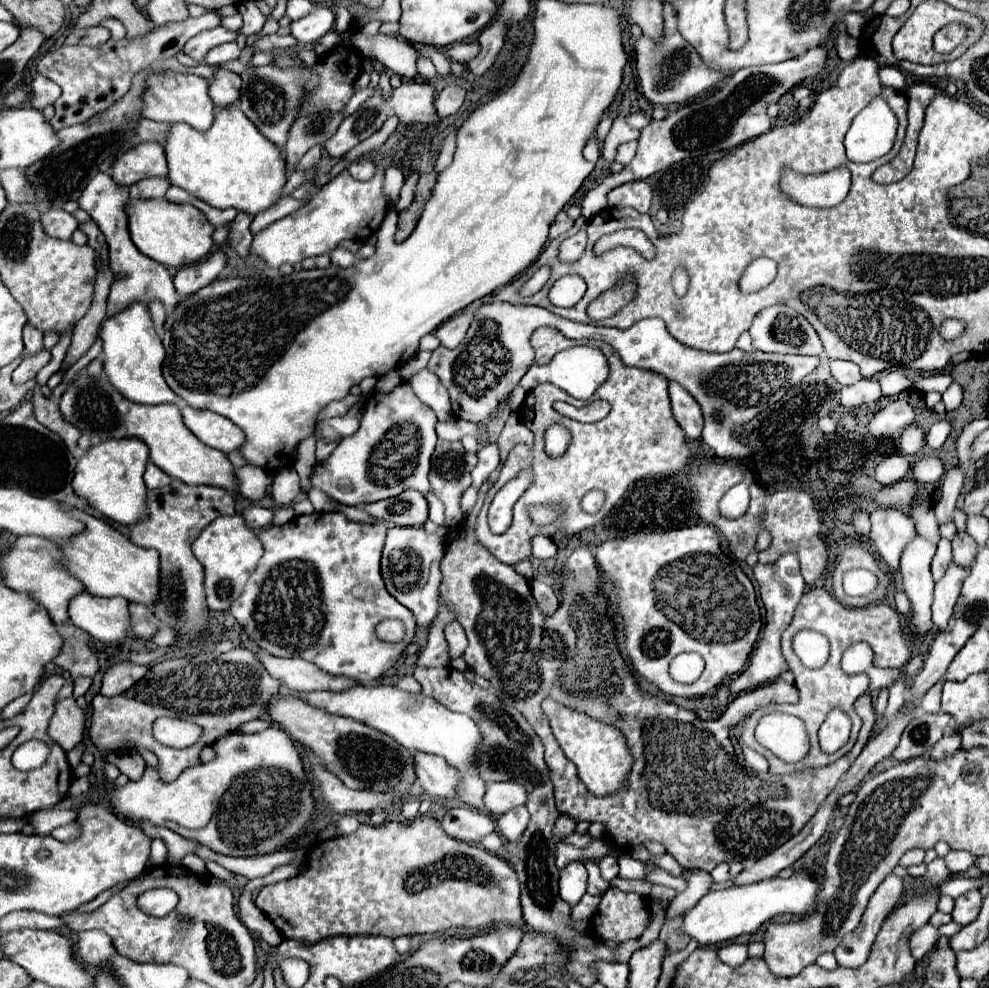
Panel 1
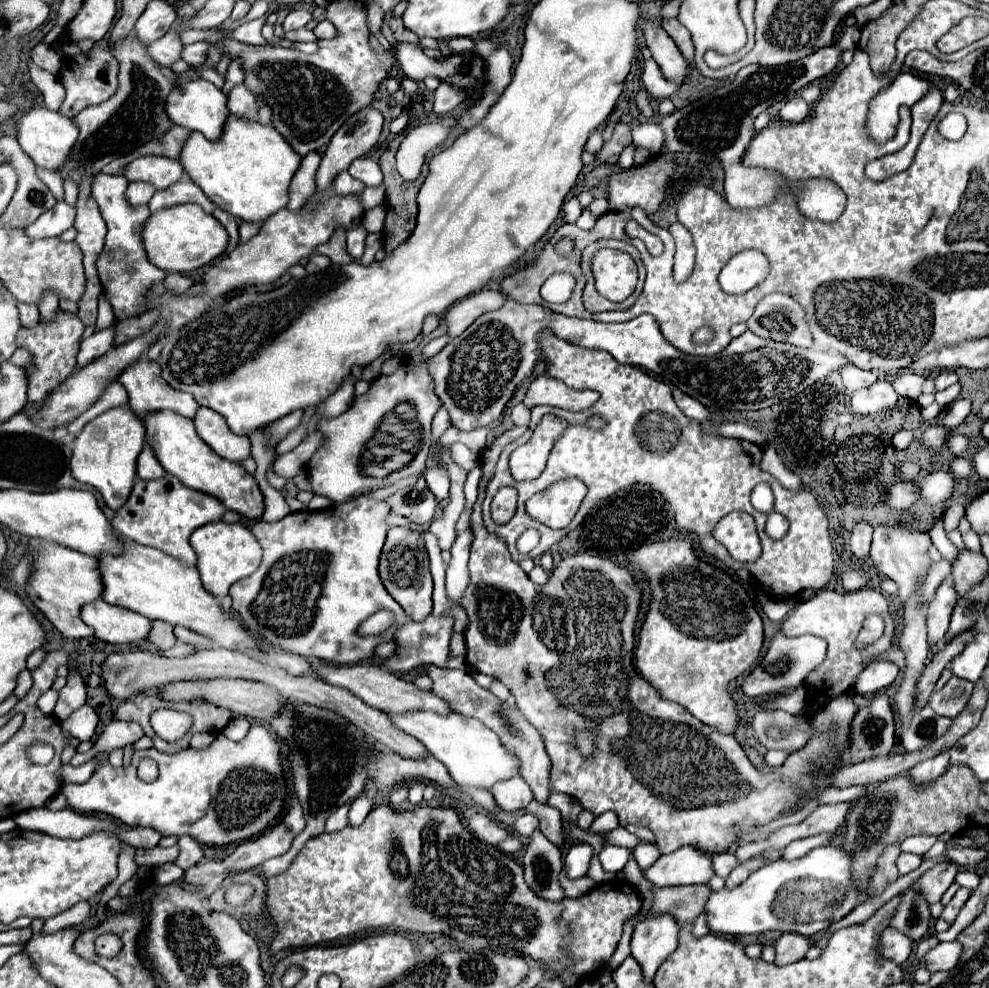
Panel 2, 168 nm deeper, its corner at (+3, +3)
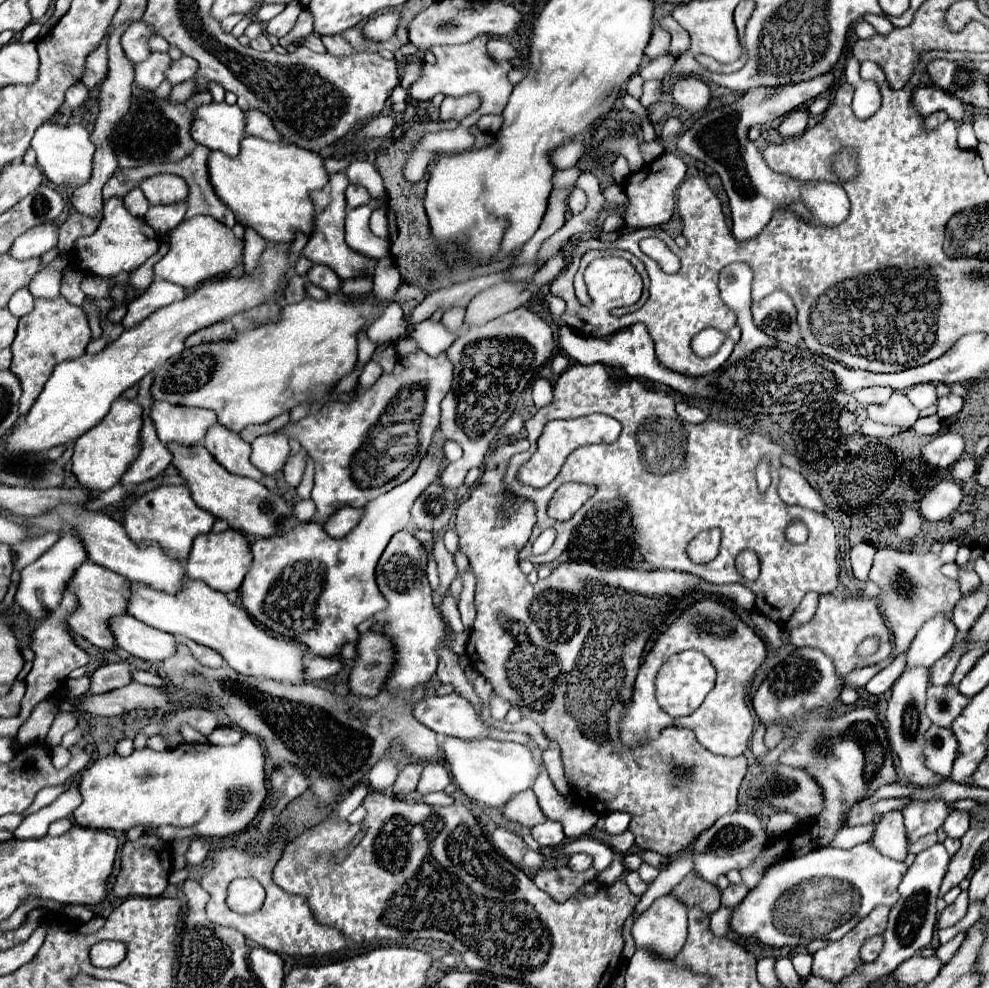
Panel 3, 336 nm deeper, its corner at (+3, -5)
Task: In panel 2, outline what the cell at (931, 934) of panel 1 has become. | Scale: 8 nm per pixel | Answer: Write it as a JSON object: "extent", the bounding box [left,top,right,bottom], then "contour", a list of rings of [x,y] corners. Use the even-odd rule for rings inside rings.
{"extent":[880,929,914,963],"contour":[[[884,929],[884,933],[880,935],[880,949],[882,949],[882,955],[896,961],[896,963],[904,963],[912,951],[912,945],[914,941],[900,933],[898,929]]]}

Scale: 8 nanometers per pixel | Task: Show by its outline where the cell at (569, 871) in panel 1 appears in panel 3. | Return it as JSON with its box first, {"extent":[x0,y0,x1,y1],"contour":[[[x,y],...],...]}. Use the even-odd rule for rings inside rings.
{"extent":[568,853,592,871],"contour":[[[574,853],[568,861],[568,867],[574,871],[586,871],[588,867],[592,867],[592,857],[586,853]]]}

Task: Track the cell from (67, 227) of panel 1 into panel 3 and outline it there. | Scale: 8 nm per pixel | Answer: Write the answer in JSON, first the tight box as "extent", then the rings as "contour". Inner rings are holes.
{"extent":[8,223,58,261],"contour":[[[44,223],[16,237],[12,247],[8,249],[8,255],[18,261],[26,261],[32,257],[40,257],[42,253],[56,247],[56,243],[58,243],[58,227],[54,223]]]}

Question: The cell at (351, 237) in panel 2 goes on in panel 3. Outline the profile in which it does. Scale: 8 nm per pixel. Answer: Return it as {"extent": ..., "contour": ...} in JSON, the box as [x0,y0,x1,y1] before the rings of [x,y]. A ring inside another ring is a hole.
{"extent":[346,205,388,259],"contour":[[[362,205],[356,209],[350,209],[346,215],[346,241],[348,245],[372,259],[382,259],[388,255],[388,241],[376,237],[370,231],[370,205]]]}

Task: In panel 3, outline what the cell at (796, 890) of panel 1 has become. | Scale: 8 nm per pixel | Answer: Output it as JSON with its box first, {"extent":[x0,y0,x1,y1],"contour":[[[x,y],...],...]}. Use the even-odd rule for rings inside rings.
{"extent":[730,843,908,947],"contour":[[[860,843],[852,849],[822,847],[822,849],[814,849],[804,857],[782,859],[780,863],[774,863],[764,873],[760,883],[752,891],[748,891],[746,899],[738,907],[734,907],[734,915],[730,921],[732,931],[740,935],[756,937],[758,941],[772,947],[806,945],[812,939],[826,937],[836,927],[840,927],[840,933],[846,933],[856,923],[860,923],[874,907],[896,905],[896,901],[900,899],[898,885],[906,869],[908,867],[904,861],[900,863],[896,859],[884,857],[882,853],[878,853],[878,849],[872,843]]]}

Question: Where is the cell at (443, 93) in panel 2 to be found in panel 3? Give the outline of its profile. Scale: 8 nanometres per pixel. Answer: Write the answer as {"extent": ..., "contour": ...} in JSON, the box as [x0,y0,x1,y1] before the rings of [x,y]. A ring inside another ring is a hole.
{"extent":[440,95,480,121],"contour":[[[468,95],[468,97],[460,97],[460,99],[446,97],[440,107],[440,119],[442,121],[450,121],[450,119],[462,121],[470,113],[474,113],[478,107],[480,107],[480,97],[476,97],[476,95]]]}

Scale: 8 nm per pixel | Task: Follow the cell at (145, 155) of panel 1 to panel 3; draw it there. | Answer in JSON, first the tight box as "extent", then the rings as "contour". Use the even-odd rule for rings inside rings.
{"extent":[140,173,188,205],"contour":[[[162,173],[148,177],[140,189],[148,197],[150,205],[172,205],[176,201],[186,201],[188,199],[188,185],[182,177]]]}

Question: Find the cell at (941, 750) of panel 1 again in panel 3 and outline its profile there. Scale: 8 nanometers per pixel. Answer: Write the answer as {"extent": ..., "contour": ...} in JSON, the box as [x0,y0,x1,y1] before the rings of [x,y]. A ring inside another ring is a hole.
{"extent":[904,799,948,843],"contour":[[[940,799],[934,801],[912,801],[904,811],[904,827],[908,843],[916,843],[920,837],[934,833],[942,827],[944,819],[948,817],[946,803]]]}

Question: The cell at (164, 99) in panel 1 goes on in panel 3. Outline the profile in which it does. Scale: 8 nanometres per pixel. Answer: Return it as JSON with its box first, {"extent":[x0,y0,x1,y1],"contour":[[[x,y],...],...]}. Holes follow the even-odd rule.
{"extent":[190,103,246,157],"contour":[[[228,103],[202,105],[194,113],[190,133],[196,143],[236,157],[240,153],[240,141],[246,137],[244,111]]]}

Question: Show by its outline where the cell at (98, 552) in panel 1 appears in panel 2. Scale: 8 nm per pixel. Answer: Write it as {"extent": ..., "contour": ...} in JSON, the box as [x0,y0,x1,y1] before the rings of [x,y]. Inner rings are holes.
{"extent":[98,535,258,653],"contour":[[[122,535],[120,541],[124,541],[124,549],[128,549],[124,557],[98,557],[102,573],[102,599],[106,603],[126,607],[148,619],[188,627],[200,635],[210,637],[218,647],[224,649],[242,649],[254,653],[258,651],[256,639],[250,637],[250,633],[244,631],[236,619],[226,617],[216,597],[212,597],[202,587],[196,567],[186,567],[178,559],[168,557],[158,549],[136,545]]]}

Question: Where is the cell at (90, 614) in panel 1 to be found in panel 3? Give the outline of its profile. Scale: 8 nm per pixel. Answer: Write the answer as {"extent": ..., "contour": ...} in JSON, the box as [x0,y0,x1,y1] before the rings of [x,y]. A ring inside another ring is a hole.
{"extent":[110,615,178,661],"contour":[[[132,615],[110,619],[110,629],[116,635],[118,647],[144,661],[164,661],[176,655],[178,639],[174,635],[148,627]]]}

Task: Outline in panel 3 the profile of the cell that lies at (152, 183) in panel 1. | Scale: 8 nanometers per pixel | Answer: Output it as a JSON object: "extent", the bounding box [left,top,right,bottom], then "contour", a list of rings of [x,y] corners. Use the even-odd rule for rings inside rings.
{"extent":[124,187,150,217],"contour":[[[134,187],[134,189],[124,197],[124,205],[126,205],[126,209],[128,209],[134,217],[144,217],[144,213],[146,213],[148,207],[150,207],[148,199],[144,197],[142,189],[138,189],[138,187]]]}

